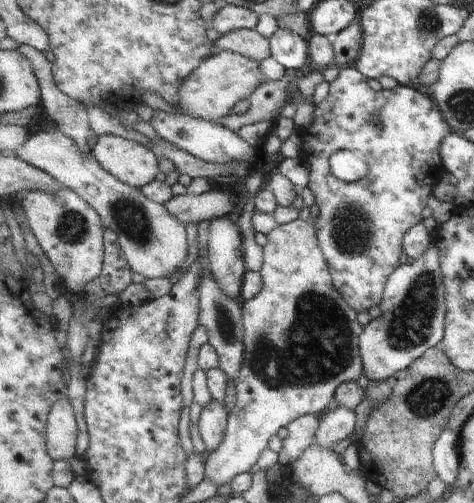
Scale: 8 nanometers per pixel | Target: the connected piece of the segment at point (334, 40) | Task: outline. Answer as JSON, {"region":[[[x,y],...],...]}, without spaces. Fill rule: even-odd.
{"region":[[[360,20],[328,37],[334,47],[336,66],[348,67],[358,61],[364,45],[364,31]]]}

